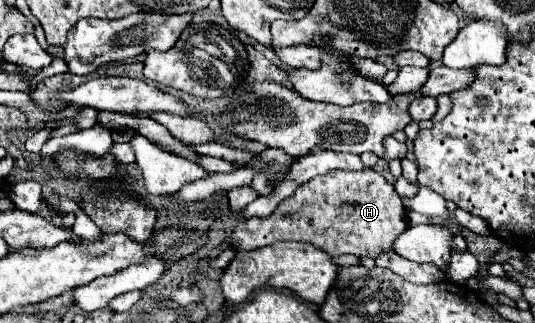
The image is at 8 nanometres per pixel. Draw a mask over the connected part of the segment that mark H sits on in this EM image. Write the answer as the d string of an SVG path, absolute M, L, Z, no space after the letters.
M372 169L364 171L330 171L302 185L292 197L282 201L270 217L252 217L234 231L232 247L250 251L276 241L312 243L324 253L378 257L392 251L394 239L406 229L404 205L392 185Z

